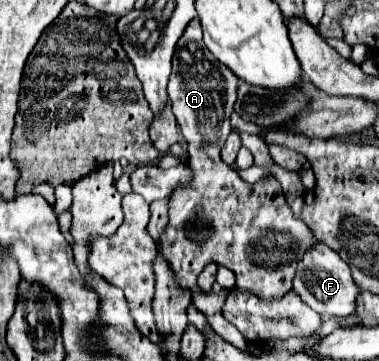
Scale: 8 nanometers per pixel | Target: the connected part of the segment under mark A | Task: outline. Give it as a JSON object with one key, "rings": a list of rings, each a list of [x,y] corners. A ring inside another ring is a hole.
{"rings":[[[194,19],[176,45],[168,81],[172,111],[188,143],[188,163],[194,169],[194,185],[172,193],[166,233],[160,235],[160,253],[174,271],[178,287],[190,293],[200,291],[196,283],[200,271],[208,263],[216,263],[236,275],[238,289],[250,289],[262,299],[278,297],[292,289],[298,261],[318,239],[310,227],[296,221],[274,177],[248,185],[220,159],[220,147],[232,131],[230,115],[234,111],[236,91],[238,77],[206,49],[200,21]],[[264,235],[274,235],[274,251],[256,249],[256,241]]]}

